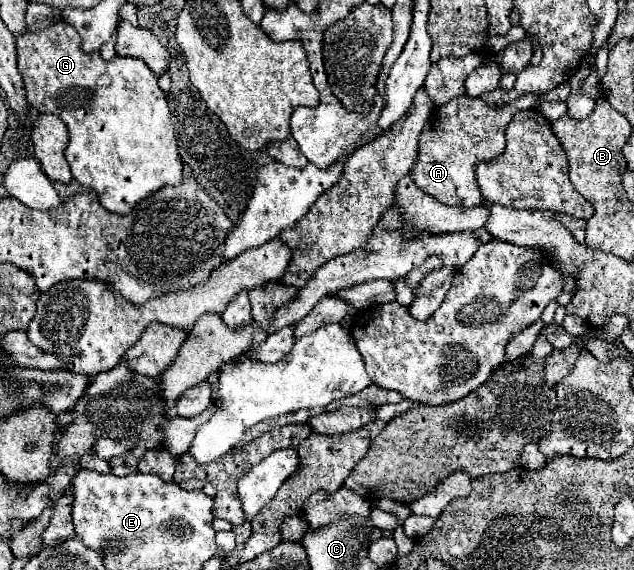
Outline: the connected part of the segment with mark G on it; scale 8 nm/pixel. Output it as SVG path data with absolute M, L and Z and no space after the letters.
M55 21L41 31L29 31L17 37L17 53L29 105L39 113L57 115L67 125L69 143L65 157L71 173L83 187L93 189L99 195L105 209L117 215L127 215L153 191L181 183L183 161L177 151L169 103L157 85L157 75L153 75L141 59L115 57L111 61L103 61L99 51L85 53L81 49L79 33L65 21Z

